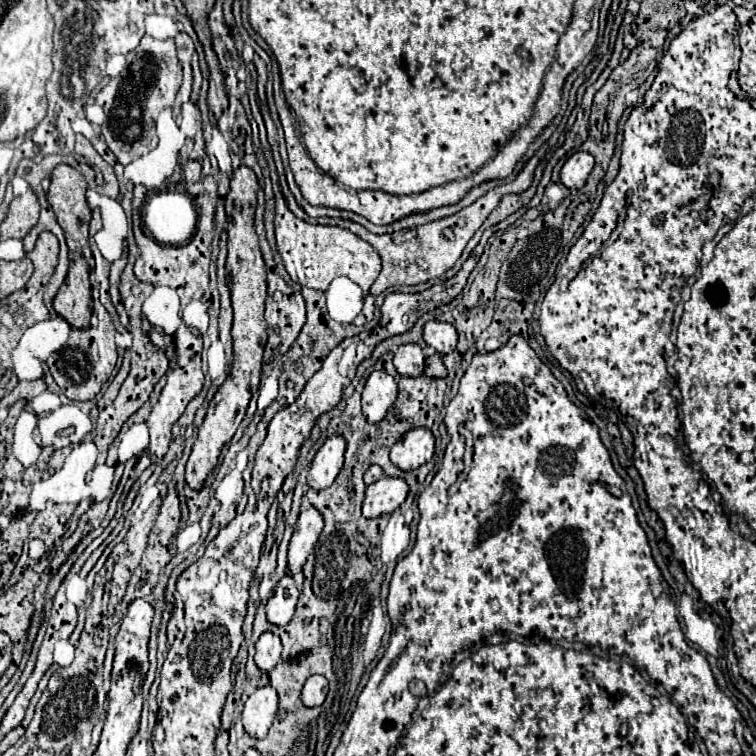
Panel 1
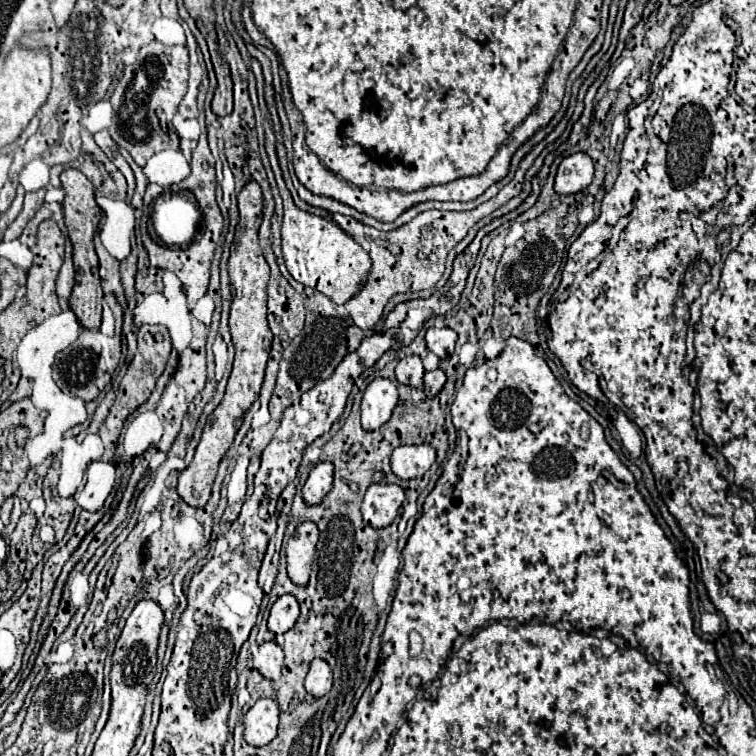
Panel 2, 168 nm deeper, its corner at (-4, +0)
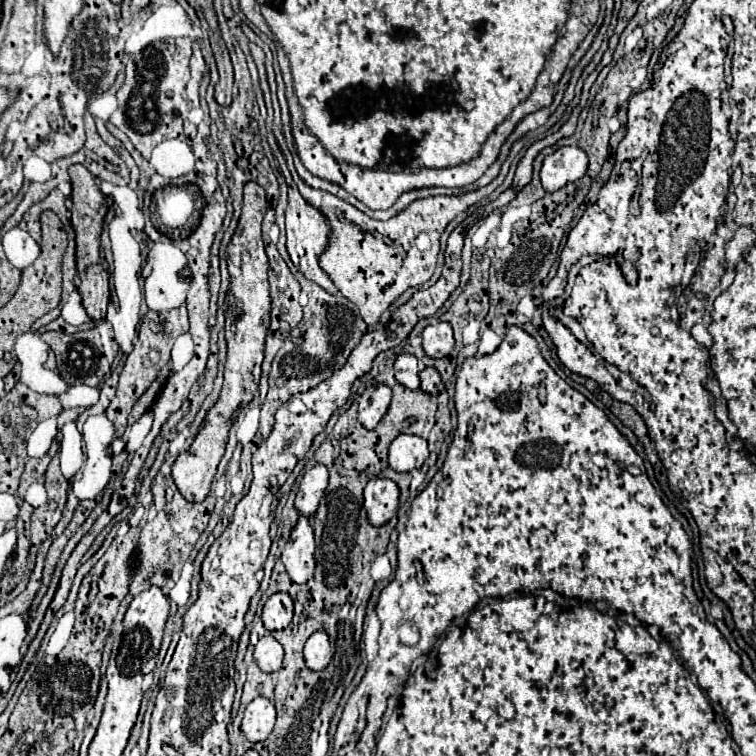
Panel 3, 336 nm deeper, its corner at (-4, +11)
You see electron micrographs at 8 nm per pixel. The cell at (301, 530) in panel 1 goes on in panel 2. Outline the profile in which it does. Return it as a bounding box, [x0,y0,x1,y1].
[287,522,319,586]

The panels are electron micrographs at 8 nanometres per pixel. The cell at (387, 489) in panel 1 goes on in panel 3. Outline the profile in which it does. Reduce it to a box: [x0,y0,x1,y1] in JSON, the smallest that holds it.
[365,477,399,527]

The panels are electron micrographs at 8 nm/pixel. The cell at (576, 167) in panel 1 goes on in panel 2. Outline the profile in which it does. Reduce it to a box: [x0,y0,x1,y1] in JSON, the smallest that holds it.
[555,152,593,194]

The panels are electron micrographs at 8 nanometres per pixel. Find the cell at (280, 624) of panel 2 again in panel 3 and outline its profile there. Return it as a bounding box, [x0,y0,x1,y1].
[263,593,293,631]

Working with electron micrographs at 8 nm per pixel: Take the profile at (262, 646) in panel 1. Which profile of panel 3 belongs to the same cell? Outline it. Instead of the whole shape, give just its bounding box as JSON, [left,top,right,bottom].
[255,635,283,673]

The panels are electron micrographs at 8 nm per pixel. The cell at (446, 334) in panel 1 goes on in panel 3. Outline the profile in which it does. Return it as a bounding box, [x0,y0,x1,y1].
[423,321,453,357]

